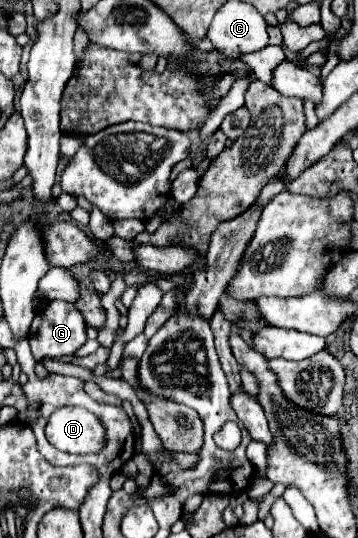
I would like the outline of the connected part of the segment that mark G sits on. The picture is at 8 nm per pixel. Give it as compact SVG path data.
M53 300L45 306L43 312L37 312L31 332L29 332L29 344L33 344L33 358L61 358L61 356L73 356L83 344L87 342L87 322L81 316L81 312L63 300Z

